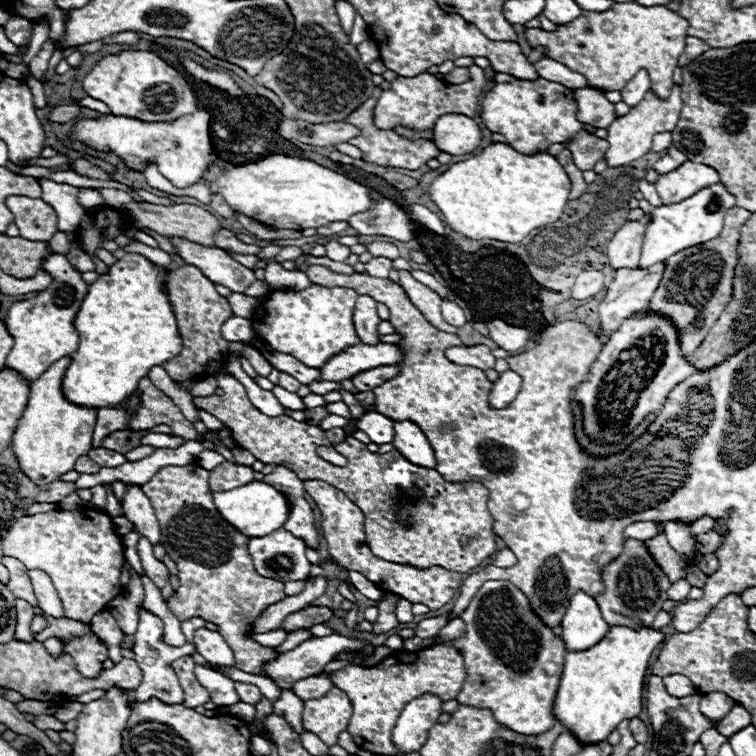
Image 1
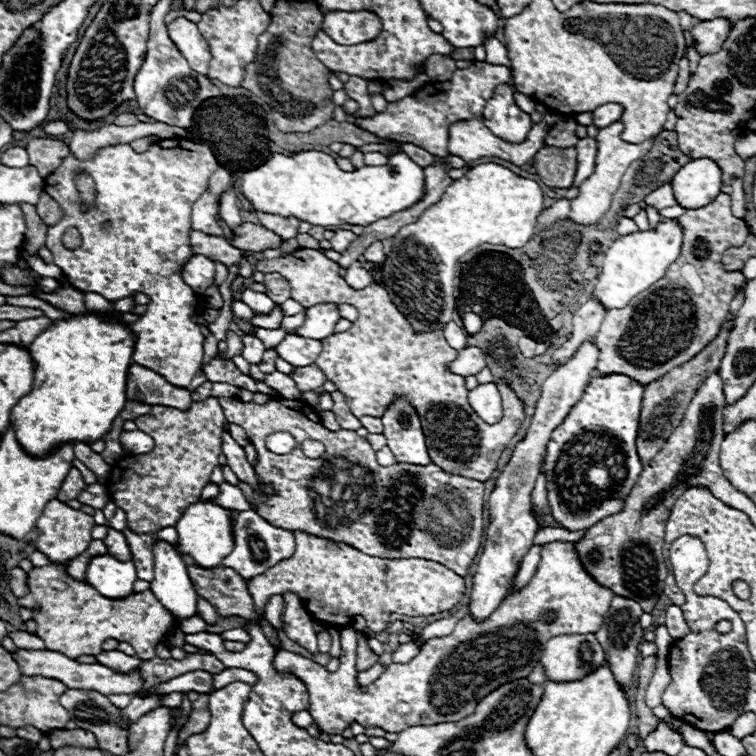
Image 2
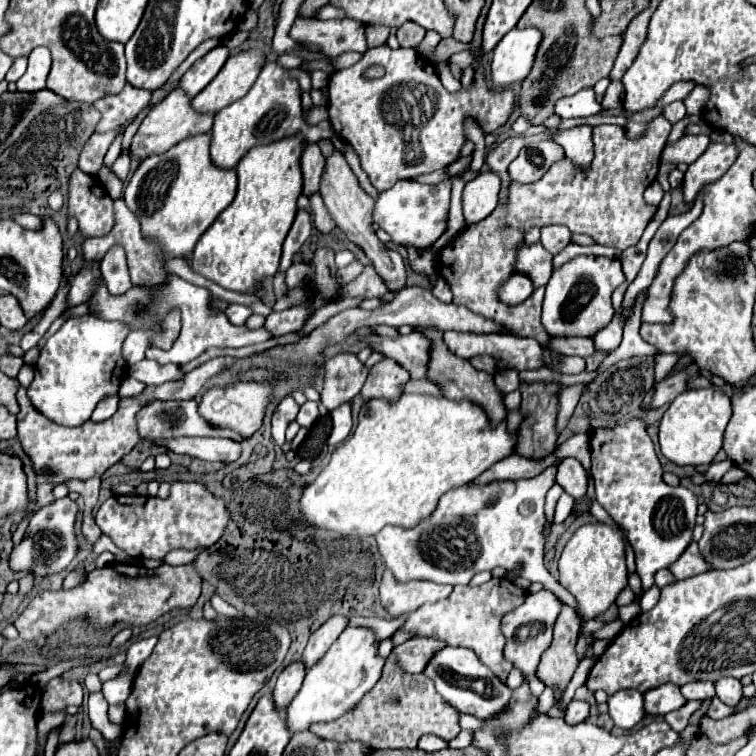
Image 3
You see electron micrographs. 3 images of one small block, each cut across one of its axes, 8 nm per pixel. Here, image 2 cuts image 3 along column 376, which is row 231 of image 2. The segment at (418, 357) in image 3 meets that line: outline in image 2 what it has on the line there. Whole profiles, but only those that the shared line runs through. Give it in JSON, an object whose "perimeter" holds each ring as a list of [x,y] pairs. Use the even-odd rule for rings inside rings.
{"perimeter":[[[336,230],[334,238],[330,240],[330,242],[332,242],[332,250],[344,252],[344,248],[348,248],[348,244],[350,244],[352,240],[356,240],[356,234],[354,234],[354,232],[350,232],[350,230]]]}

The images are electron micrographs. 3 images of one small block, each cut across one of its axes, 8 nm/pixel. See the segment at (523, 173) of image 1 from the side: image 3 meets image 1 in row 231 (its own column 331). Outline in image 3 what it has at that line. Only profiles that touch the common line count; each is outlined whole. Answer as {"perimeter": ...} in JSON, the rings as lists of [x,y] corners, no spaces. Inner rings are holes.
{"perimeter":[[[404,394],[404,396],[400,396],[400,400],[396,404],[388,404],[386,400],[370,400],[370,402],[366,402],[362,406],[360,418],[358,418],[358,426],[352,432],[352,436],[348,436],[348,440],[344,440],[344,444],[340,444],[332,452],[332,458],[330,458],[328,466],[318,474],[318,478],[314,482],[306,484],[300,490],[302,492],[300,502],[298,502],[300,522],[304,524],[304,528],[328,530],[328,532],[336,532],[340,536],[374,536],[388,524],[400,526],[400,528],[414,528],[416,524],[426,520],[436,510],[440,498],[448,490],[454,490],[454,488],[460,488],[460,486],[472,482],[476,476],[480,476],[480,472],[490,468],[496,460],[502,460],[504,456],[512,454],[514,442],[516,442],[516,434],[508,434],[506,422],[502,422],[502,424],[492,428],[490,422],[488,422],[488,416],[484,414],[484,410],[480,406],[472,404],[472,402],[454,402],[454,400],[448,400],[448,398],[436,398],[436,396],[428,396],[428,394]]]}

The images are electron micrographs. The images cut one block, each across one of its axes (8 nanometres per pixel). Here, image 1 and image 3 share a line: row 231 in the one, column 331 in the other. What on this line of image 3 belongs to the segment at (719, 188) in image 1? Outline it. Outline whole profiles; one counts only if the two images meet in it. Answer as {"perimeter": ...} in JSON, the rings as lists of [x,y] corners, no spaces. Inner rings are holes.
{"perimeter":[[[346,628],[330,646],[322,660],[306,670],[304,684],[286,708],[286,724],[290,734],[308,730],[314,722],[332,722],[350,712],[378,682],[384,658],[376,652],[376,638],[366,628]]]}

